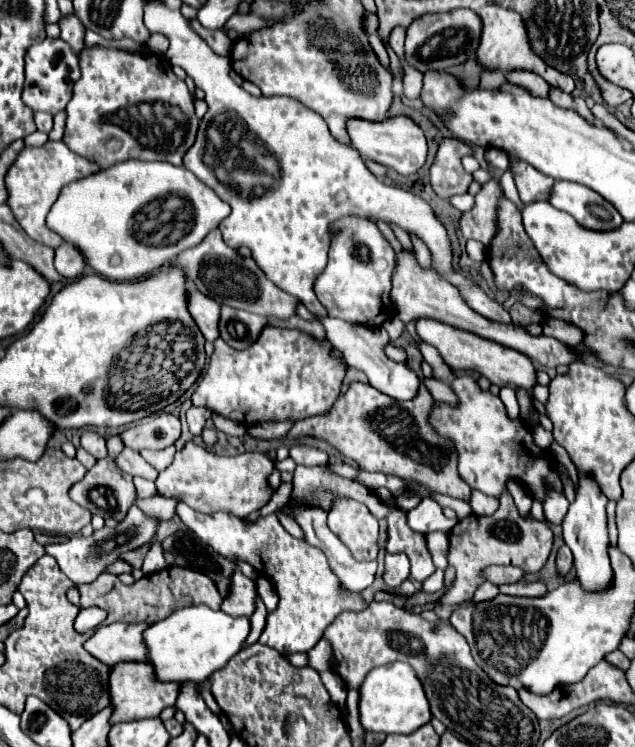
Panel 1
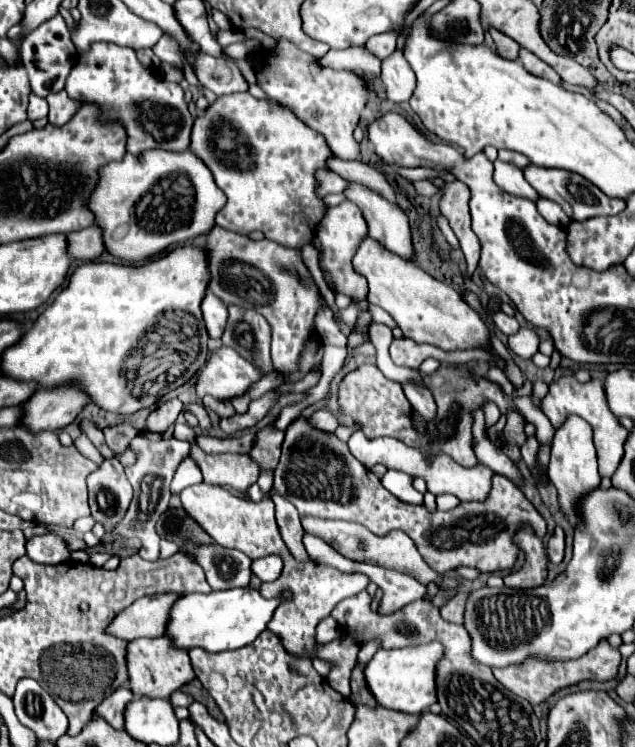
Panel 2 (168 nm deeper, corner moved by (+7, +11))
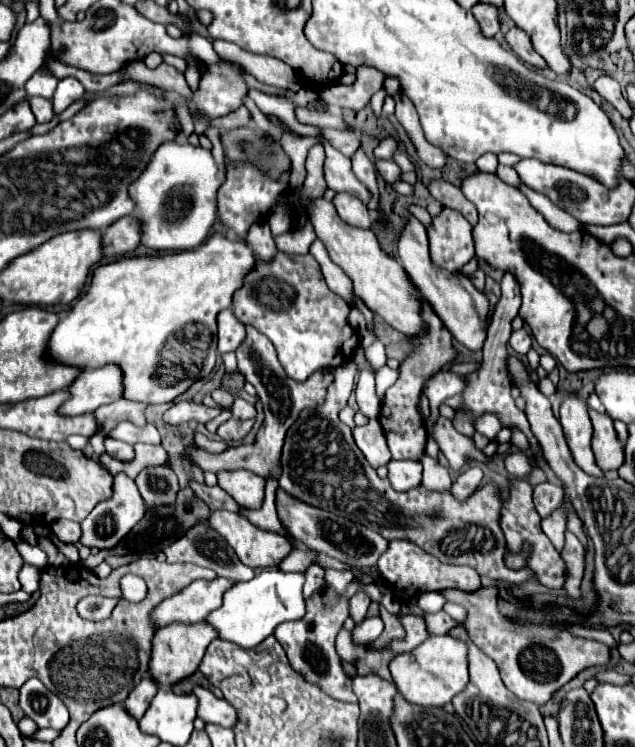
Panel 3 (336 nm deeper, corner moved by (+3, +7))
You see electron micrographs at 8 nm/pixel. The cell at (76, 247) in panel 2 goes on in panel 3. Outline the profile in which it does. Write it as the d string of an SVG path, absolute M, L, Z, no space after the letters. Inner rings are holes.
M135 215L121 217L103 233L103 249L107 255L125 255L137 249L141 241L141 221Z

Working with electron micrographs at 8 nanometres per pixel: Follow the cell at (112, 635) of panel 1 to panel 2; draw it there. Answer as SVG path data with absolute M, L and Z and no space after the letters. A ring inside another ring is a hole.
M177 595L141 597L133 605L117 613L113 621L105 627L105 633L123 641L133 641L141 637L161 637L169 617L169 609L175 599Z

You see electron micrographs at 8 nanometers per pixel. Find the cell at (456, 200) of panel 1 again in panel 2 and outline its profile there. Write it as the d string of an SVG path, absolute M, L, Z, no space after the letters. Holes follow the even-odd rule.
M413 181L413 185L415 185L415 189L421 193L421 195L427 195L427 197L433 197L433 195L437 195L441 189L437 187L437 185L433 185L431 181Z

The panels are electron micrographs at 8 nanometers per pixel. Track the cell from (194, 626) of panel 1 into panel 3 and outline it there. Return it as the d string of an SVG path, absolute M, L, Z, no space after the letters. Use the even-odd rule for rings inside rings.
M277 567L263 569L251 581L237 583L233 589L229 589L223 597L223 605L209 613L205 621L219 631L221 639L233 641L245 649L255 647L265 637L273 635L277 625L285 621L297 621L305 615L305 601L301 593L303 583L305 573L287 573Z

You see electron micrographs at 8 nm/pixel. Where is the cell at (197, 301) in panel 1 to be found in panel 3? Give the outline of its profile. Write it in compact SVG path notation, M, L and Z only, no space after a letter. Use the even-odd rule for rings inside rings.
M225 309L217 317L219 323L219 355L235 351L241 341L245 341L245 325L237 321L237 317Z

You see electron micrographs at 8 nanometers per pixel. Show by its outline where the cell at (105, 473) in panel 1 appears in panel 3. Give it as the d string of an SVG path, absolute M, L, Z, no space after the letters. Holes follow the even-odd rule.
M125 473L115 475L115 485L113 485L113 497L107 501L101 501L79 525L81 525L81 539L79 543L89 547L89 549L113 549L133 527L135 523L145 515L145 503L141 493L137 491L137 485L131 477Z

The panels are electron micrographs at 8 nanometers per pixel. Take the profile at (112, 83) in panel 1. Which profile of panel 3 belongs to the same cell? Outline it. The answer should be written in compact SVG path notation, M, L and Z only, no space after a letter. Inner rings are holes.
M65 77L65 79L61 79L59 85L57 85L57 89L55 89L55 95L53 95L53 99L51 99L55 113L59 115L61 111L65 111L65 109L67 109L73 101L77 101L83 93L85 93L85 89L83 89L83 85L81 85L75 77Z

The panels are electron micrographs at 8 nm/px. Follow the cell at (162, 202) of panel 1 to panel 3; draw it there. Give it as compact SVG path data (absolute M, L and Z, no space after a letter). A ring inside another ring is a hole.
M163 143L141 177L129 187L137 205L135 215L141 223L141 245L151 249L181 251L201 245L215 221L217 189L221 187L219 169L211 151L191 143Z

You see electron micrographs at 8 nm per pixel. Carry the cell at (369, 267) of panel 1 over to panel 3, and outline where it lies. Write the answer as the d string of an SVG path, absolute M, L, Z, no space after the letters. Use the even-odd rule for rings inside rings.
M337 193L333 205L345 223L361 229L371 229L371 215L359 197L353 197L351 193Z

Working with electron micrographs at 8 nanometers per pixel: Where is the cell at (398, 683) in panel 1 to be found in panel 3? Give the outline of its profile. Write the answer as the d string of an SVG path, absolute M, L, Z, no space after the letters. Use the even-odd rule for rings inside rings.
M439 635L425 639L419 647L409 653L397 655L391 665L391 675L397 685L397 691L409 701L423 707L443 707L449 703L457 693L465 691L469 683L469 667L467 667L467 643L451 637Z

